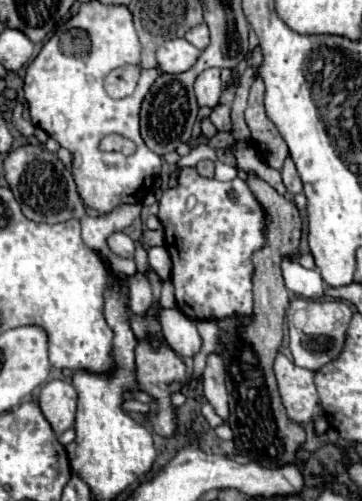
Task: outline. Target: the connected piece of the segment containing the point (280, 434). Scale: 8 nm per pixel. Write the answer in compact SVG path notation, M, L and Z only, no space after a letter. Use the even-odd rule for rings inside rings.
M248 174L246 182L248 182L252 194L258 198L262 210L266 210L266 246L262 246L262 250L256 250L254 258L252 258L254 260L254 310L252 310L252 314L242 316L242 318L230 316L224 320L216 320L216 324L220 328L220 342L218 342L216 354L222 356L224 368L226 368L226 382L228 382L228 392L232 398L228 424L234 432L234 444L236 444L238 452L244 456L250 456L254 462L260 462L266 466L282 466L286 462L300 462L296 456L296 450L304 444L304 430L300 424L296 424L288 418L288 414L282 406L276 378L274 378L274 370L272 370L274 356L276 356L280 342L282 342L284 312L286 312L286 306L290 302L288 290L284 286L282 270L280 270L280 260L284 256L294 256L298 252L300 216L298 216L298 208L292 204L292 200L288 200L286 196L280 196L268 182L264 182L256 174Z

